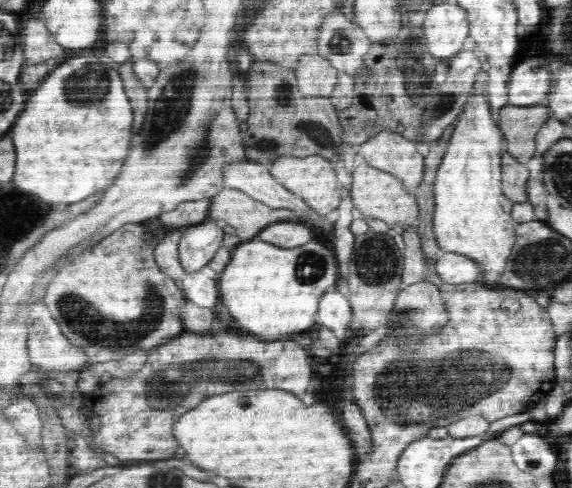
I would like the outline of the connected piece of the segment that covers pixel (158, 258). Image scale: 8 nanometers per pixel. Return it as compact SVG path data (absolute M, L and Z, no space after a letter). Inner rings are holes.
M179 226L169 229L154 249L155 261L159 264L159 268L167 271L167 276L173 281L185 277L183 266L180 265L178 249L180 239L187 228L188 226Z

